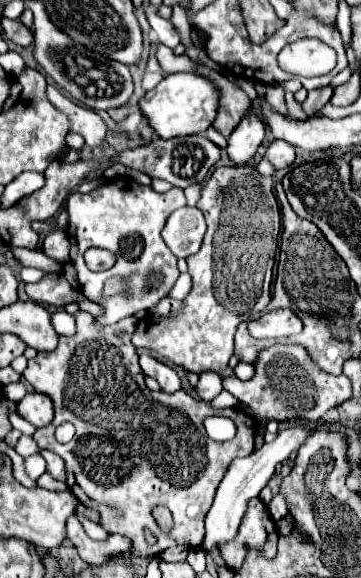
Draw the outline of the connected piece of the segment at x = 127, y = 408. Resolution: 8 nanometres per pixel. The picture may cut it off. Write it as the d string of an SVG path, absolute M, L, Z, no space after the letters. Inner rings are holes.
M88 312L76 314L76 334L72 338L60 336L58 348L52 352L38 352L36 358L28 360L28 368L24 370L26 382L34 386L36 392L42 392L52 398L54 402L54 420L38 428L34 432L34 440L40 448L56 452L66 462L68 472L68 488L74 496L92 510L100 512L100 526L108 534L122 534L132 540L130 554L134 558L152 558L162 554L166 548L172 546L186 546L198 548L202 540L202 524L204 516L208 514L208 506L212 506L212 498L220 478L228 464L238 456L250 456L254 452L254 418L244 414L240 408L224 408L220 412L212 410L204 400L194 400L184 390L176 394L166 392L152 392L146 382L142 368L138 366L136 348L130 342L130 336L136 328L136 318L120 320L114 326L100 326L94 316ZM208 416L226 416L236 422L236 438L230 442L214 442L206 436L204 418ZM62 422L72 422L76 426L76 436L68 444L60 444L54 438L54 428ZM108 506L116 506L122 510L122 516L116 518L108 510ZM156 506L164 506L172 512L172 528L164 532L154 516L152 510ZM144 528L150 528L156 536L156 544L148 544L144 538Z

